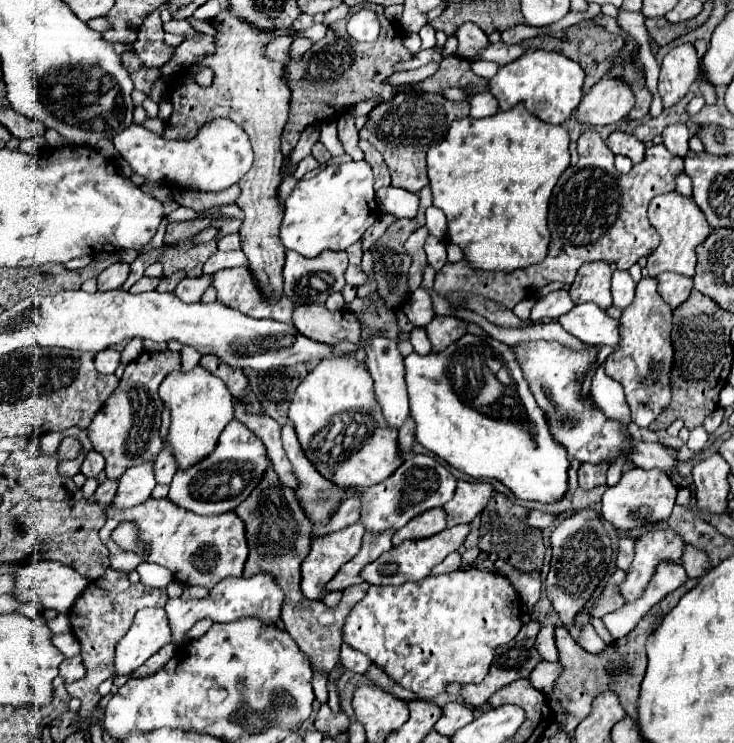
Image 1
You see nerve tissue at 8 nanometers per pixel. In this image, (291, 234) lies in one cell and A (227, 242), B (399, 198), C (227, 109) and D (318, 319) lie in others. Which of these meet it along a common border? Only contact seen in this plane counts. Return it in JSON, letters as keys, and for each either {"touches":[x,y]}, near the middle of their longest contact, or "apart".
{"A":"apart","B":{"touches":[377,202]},"C":{"touches":[279,229]},"D":"apart"}

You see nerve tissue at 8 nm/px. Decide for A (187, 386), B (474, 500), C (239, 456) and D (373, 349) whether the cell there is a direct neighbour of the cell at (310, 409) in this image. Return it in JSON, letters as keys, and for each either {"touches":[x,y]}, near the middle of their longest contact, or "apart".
{"A":"apart","B":"apart","C":"apart","D":{"touches":[377,401]}}

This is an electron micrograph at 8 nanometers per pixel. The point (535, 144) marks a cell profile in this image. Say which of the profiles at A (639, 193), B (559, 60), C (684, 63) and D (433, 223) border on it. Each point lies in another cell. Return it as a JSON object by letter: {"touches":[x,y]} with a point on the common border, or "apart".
{"A":{"touches":[548,244]},"B":{"touches":[531,113]},"C":"apart","D":{"touches":[446,219]}}

